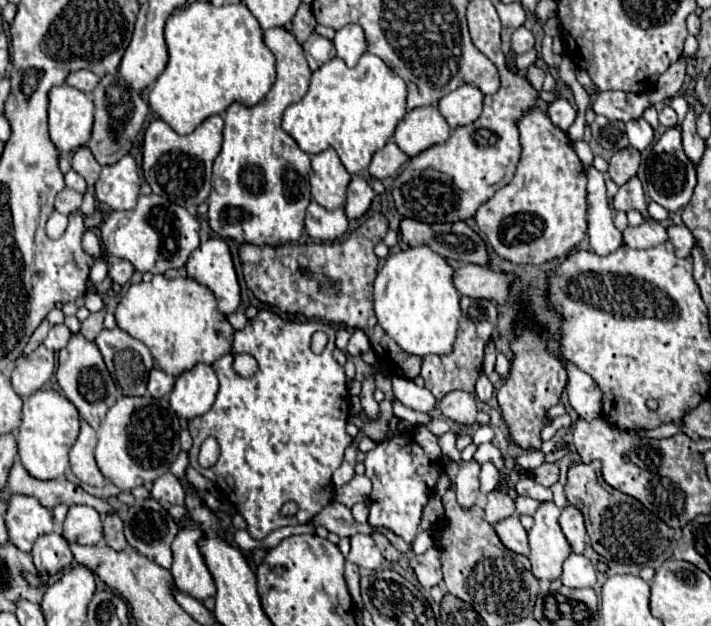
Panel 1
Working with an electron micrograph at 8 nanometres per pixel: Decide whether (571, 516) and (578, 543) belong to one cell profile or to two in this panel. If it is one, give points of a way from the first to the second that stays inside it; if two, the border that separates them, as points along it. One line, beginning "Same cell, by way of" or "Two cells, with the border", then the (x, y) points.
Same cell, by way of (574, 534)

